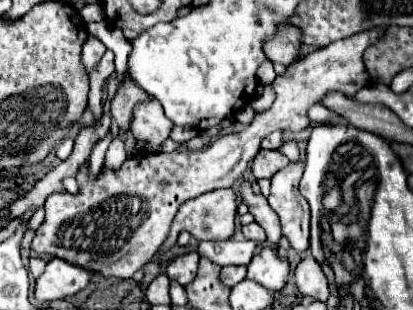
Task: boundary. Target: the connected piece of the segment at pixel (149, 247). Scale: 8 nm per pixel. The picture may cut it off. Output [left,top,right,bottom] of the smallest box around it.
[30,29,382,279]

